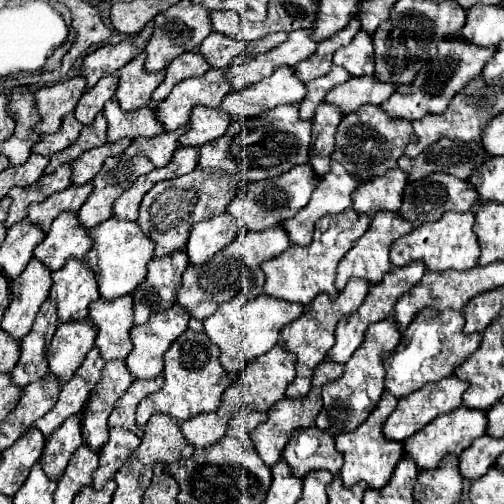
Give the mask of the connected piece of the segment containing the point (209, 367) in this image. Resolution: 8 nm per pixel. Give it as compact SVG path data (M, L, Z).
M186 330L182 336L178 336L164 354L164 386L158 392L146 396L138 404L136 424L144 426L150 420L150 416L156 412L170 414L178 422L184 422L200 412L216 410L220 404L222 392L232 382L230 376L220 366L218 354L220 354L218 346L214 346L204 332L198 334L198 332Z

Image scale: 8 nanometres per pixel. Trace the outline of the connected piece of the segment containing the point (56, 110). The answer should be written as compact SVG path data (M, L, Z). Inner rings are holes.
M74 76L70 80L58 82L54 86L40 88L34 98L36 98L36 108L40 112L40 124L36 126L36 134L46 134L46 132L56 132L60 128L62 118L72 112L86 88L86 80L82 76Z

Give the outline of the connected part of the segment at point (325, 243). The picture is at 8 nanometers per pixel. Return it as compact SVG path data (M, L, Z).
M352 208L336 216L324 216L324 220L316 222L316 232L308 246L304 248L290 246L280 256L262 264L262 272L266 276L262 292L266 296L280 298L286 302L298 302L304 306L310 304L318 294L328 294L330 298L338 296L338 290L334 288L336 266L340 258L352 248L352 244L368 230L368 226L370 226L370 218L354 212Z

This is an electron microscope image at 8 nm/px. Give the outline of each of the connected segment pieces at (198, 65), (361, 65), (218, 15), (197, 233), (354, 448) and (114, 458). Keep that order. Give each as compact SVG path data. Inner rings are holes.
M186 52L186 54L178 56L178 58L166 68L166 76L164 76L162 84L154 90L152 100L154 100L154 102L162 102L162 100L172 92L172 88L174 88L178 82L182 82L182 80L186 80L186 78L202 76L202 74L206 74L208 68L210 68L208 62L206 62L200 54L196 54L196 52Z
M358 32L352 42L334 52L334 64L348 70L350 76L370 76L374 72L372 62L372 38L366 32Z
M230 10L212 12L212 14L210 14L210 20L212 20L214 32L220 32L220 34L230 36L230 38L240 38L242 18L236 16L236 12L230 12Z
M224 212L210 220L198 222L196 228L190 230L190 238L186 244L186 254L192 266L208 262L216 252L232 244L232 240L242 232L242 226Z
M384 392L380 402L378 402L378 406L372 410L368 420L364 420L364 424L360 428L356 428L352 432L346 432L346 434L340 434L340 436L334 438L336 440L336 448L344 456L344 466L340 470L340 478L342 478L346 488L350 488L350 486L354 486L358 482L366 482L368 488L376 490L376 488L382 488L390 480L396 464L402 458L402 444L384 438L382 424L394 412L396 404L398 404L398 400L392 394Z
M110 428L110 440L100 450L100 466L94 472L92 488L100 490L108 480L114 478L114 474L126 464L132 450L140 446L140 438L124 428Z

